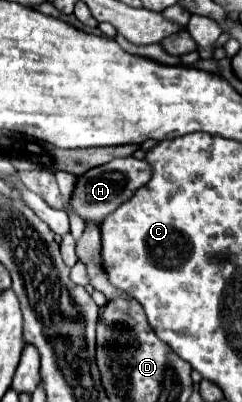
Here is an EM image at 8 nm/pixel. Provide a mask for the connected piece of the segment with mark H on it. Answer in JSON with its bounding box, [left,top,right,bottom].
[71,157,153,223]

